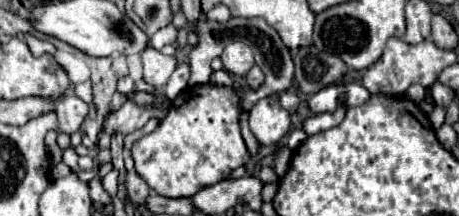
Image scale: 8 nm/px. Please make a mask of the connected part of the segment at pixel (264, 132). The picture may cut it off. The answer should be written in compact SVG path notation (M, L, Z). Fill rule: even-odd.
M275 95L263 97L249 111L249 127L261 145L275 145L291 129L291 115Z

